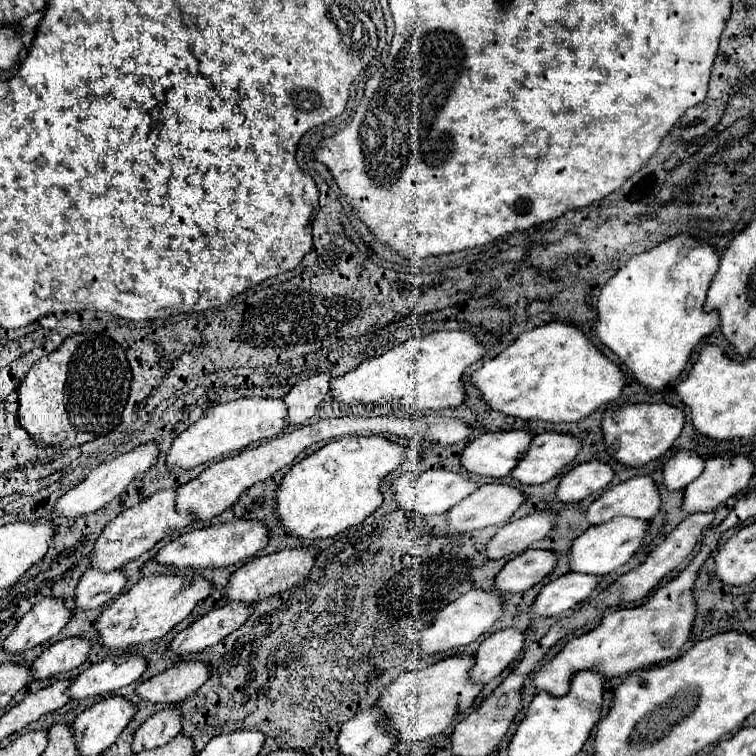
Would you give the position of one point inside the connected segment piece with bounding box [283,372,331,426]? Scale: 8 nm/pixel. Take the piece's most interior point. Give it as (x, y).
(302, 401)

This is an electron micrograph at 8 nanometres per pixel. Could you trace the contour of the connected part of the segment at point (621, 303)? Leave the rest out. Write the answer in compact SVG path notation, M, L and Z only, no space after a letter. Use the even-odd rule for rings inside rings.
M677 234L647 252L635 254L603 286L597 302L597 336L645 388L663 390L675 380L693 348L719 326L719 314L703 310L719 260L713 244Z

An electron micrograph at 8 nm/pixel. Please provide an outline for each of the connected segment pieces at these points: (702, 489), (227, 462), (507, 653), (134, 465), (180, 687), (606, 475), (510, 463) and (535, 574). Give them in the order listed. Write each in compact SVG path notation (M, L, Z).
M737 454L737 456L729 456L729 458L727 456L707 458L703 474L685 488L685 498L683 498L685 514L691 516L697 512L713 512L729 496L743 492L749 486L751 476L753 476L753 460L747 454Z
M345 416L345 418L325 418L315 424L305 424L301 428L293 428L289 432L283 432L255 448L247 448L235 456L229 456L225 460L219 460L205 468L195 480L187 482L177 490L177 510L179 512L191 512L195 514L195 520L209 520L229 506L235 504L235 500L253 484L263 482L271 478L277 470L289 466L305 448L311 444L317 444L321 440L329 438L341 438L349 434L379 434L379 418L371 416Z
M505 628L499 632L493 632L489 638L485 638L475 652L475 666L471 668L471 678L487 684L493 678L497 678L523 650L525 632L519 628Z
M151 440L147 444L141 444L125 454L119 454L117 458L113 460L107 460L103 462L101 466L97 466L95 470L89 472L89 476L77 486L79 492L67 492L65 496L61 496L55 504L55 514L65 514L65 516L81 516L81 514L89 514L89 512L95 512L99 508L103 508L105 504L109 504L113 498L117 498L127 486L129 482L147 472L155 462L157 462L157 456L159 456L159 442L157 440Z
M181 660L165 672L139 686L139 696L149 702L175 704L191 698L211 676L211 666L193 660Z
M599 460L583 462L563 476L557 488L557 498L561 502L579 502L589 494L603 490L613 480L613 476L615 476L613 468L605 462Z
M529 430L489 432L477 436L463 452L461 464L467 472L503 478L527 454L533 434Z
M525 550L509 560L495 578L499 592L525 592L547 578L557 566L557 556L551 550Z

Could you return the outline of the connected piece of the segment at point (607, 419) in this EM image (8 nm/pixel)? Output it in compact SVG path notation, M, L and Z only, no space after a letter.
M665 402L611 406L603 414L603 436L605 444L615 444L615 460L627 466L645 466L649 460L663 456L673 446L673 442L681 434L683 424L685 412Z

